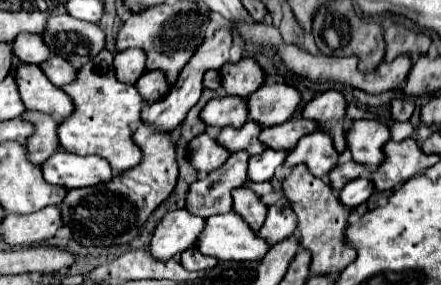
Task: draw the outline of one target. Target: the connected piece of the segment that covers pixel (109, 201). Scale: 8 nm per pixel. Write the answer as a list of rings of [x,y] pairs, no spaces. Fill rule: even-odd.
[[[139,126],[133,132],[133,142],[143,152],[139,166],[123,172],[119,178],[113,178],[107,184],[69,190],[61,202],[63,222],[71,228],[73,238],[79,244],[109,248],[113,244],[131,242],[139,228],[147,222],[149,214],[173,192],[179,176],[177,134],[161,134],[161,130],[153,130],[153,126]]]

